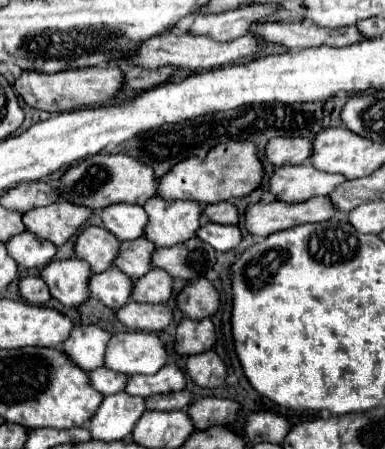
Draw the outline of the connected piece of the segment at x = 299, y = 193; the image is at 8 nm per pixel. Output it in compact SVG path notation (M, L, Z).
M311 164L281 166L275 168L275 172L269 178L269 192L281 202L297 204L309 200L311 196L329 194L343 180L343 176L319 172Z

